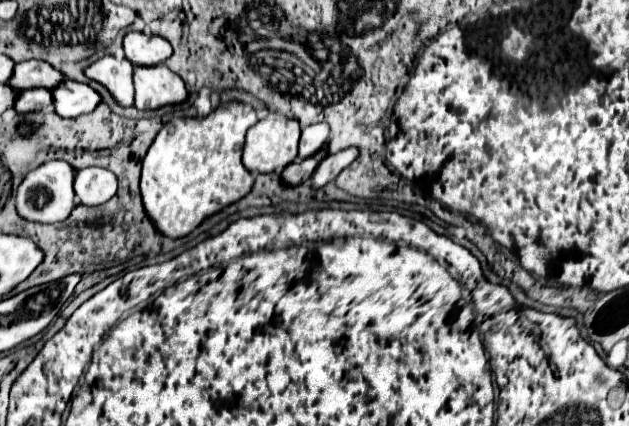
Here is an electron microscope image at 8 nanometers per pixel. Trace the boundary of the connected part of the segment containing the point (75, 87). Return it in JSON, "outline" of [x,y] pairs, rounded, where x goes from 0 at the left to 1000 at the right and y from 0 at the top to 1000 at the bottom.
{"outline":[[[99,188],[79,216],[86,258],[99,277],[121,277],[127,268],[140,268],[159,244],[159,225],[140,197],[118,188]]]}

